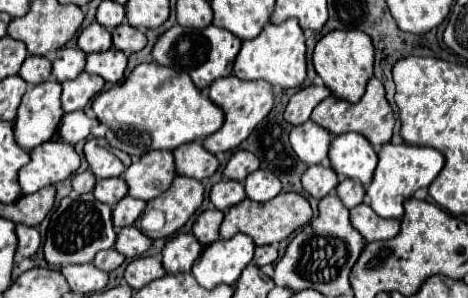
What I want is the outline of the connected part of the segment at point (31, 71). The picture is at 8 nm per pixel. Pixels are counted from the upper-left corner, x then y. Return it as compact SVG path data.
M31 54L25 58L19 70L19 76L31 86L49 80L49 74L51 74L51 62L45 56L31 56Z

